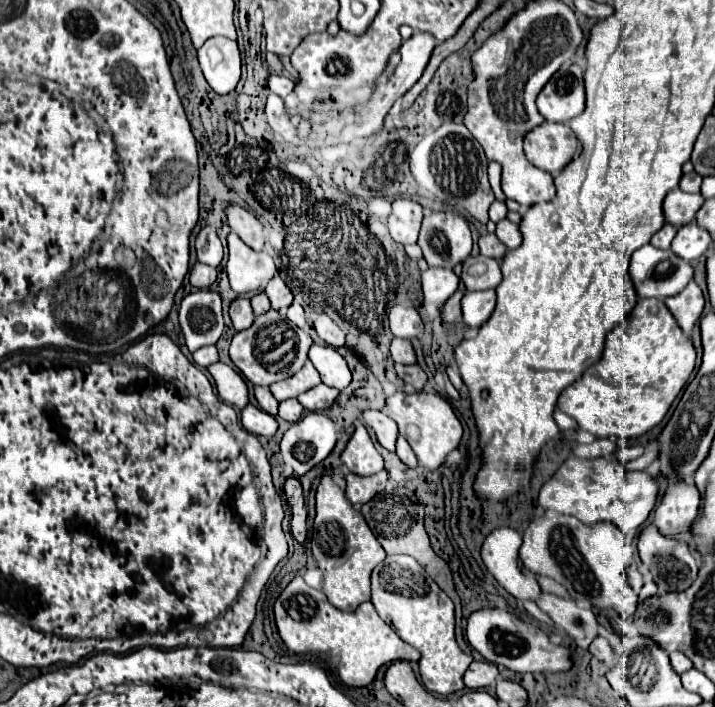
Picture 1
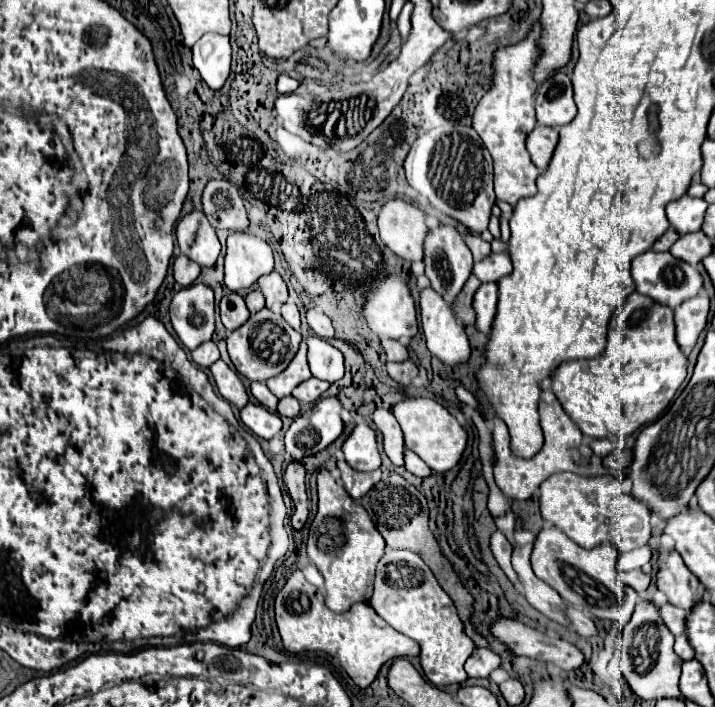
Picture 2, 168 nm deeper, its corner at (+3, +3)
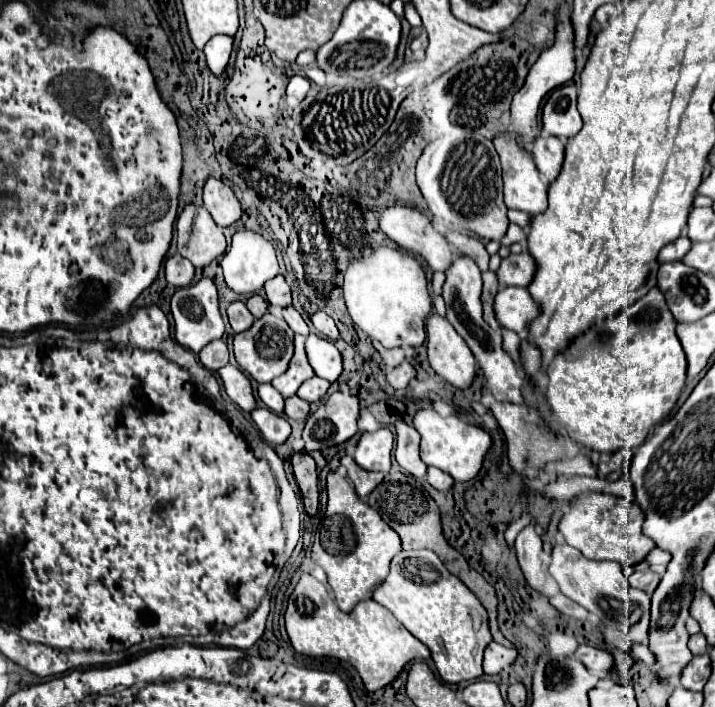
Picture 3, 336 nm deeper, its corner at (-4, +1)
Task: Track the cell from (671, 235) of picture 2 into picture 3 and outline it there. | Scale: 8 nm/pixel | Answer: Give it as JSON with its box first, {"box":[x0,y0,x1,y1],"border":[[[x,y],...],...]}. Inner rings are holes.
{"box":[659,233,691,263],"border":[[[683,233],[677,241],[673,241],[673,243],[669,243],[667,247],[661,249],[661,253],[659,253],[659,263],[681,261],[681,259],[687,255],[689,249],[691,249],[691,241],[689,241],[689,239],[685,237],[685,233]]]}

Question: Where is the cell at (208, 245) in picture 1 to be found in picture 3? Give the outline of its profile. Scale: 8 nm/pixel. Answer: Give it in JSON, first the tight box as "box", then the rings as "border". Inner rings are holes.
{"box":[175,205,225,267],"border":[[[185,205],[177,217],[175,229],[177,253],[189,259],[195,267],[205,267],[215,257],[221,257],[225,253],[225,235],[221,227],[215,225],[205,207]]]}

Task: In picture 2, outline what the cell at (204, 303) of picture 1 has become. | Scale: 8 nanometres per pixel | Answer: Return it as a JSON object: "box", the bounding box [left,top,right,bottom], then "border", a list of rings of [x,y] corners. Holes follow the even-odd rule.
{"box":[170,283,214,349],"border":[[[194,283],[180,289],[170,303],[170,321],[186,349],[196,349],[214,333],[214,293],[208,285]]]}

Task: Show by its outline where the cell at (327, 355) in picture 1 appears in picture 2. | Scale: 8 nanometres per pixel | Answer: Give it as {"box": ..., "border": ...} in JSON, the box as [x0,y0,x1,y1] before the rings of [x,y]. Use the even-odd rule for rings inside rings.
{"box":[308,337,344,383],"border":[[[308,337],[308,365],[316,379],[336,383],[344,377],[344,357],[328,341],[320,337]]]}

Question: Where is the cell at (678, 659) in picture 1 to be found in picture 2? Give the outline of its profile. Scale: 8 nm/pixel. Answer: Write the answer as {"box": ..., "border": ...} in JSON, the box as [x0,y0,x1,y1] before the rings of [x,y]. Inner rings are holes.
{"box":[674,635,694,661],"border":[[[684,635],[676,637],[674,651],[676,651],[676,655],[678,655],[682,661],[688,661],[688,659],[692,659],[692,657],[694,657],[694,649],[690,647],[690,643],[688,643],[688,639],[686,639]]]}

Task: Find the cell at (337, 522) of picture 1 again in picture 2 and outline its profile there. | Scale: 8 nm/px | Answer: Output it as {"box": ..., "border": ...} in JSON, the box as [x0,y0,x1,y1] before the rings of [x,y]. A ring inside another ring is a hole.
{"box":[308,469,384,613],"border":[[[326,469],[318,471],[318,513],[310,525],[308,557],[320,569],[326,581],[326,605],[344,613],[352,603],[370,601],[374,569],[384,555],[384,539],[374,527],[362,505],[356,505],[346,489],[332,479]]]}

